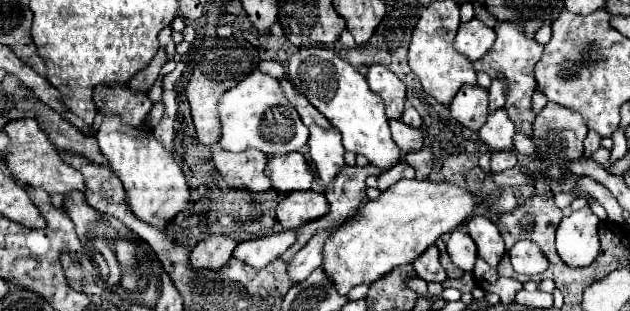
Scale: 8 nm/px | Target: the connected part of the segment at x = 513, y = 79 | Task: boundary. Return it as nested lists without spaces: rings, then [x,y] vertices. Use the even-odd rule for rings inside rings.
[[[497,23],[495,33],[497,33],[497,39],[495,39],[491,51],[483,59],[475,61],[473,69],[477,73],[487,73],[491,79],[497,79],[497,77],[505,79],[505,91],[507,91],[505,111],[507,111],[507,117],[515,123],[519,133],[531,137],[533,135],[533,121],[537,117],[531,109],[531,95],[537,89],[533,67],[541,59],[543,47],[535,39],[527,39],[523,33],[523,27],[519,23]]]

